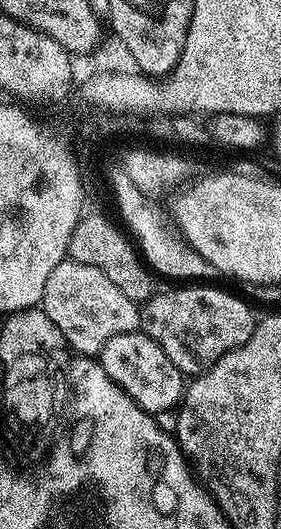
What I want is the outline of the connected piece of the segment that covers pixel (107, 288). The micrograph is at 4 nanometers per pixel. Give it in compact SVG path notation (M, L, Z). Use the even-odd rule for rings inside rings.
M70 259L57 263L57 267L53 267L49 277L45 279L41 308L45 315L49 315L49 319L53 319L57 331L61 331L64 342L68 346L71 344L76 349L74 352L79 355L97 355L103 350L103 345L112 335L134 333L141 325L140 306L131 301L129 295L125 295L125 291L121 291L121 287L117 287L110 281L109 275L105 275L105 271Z

